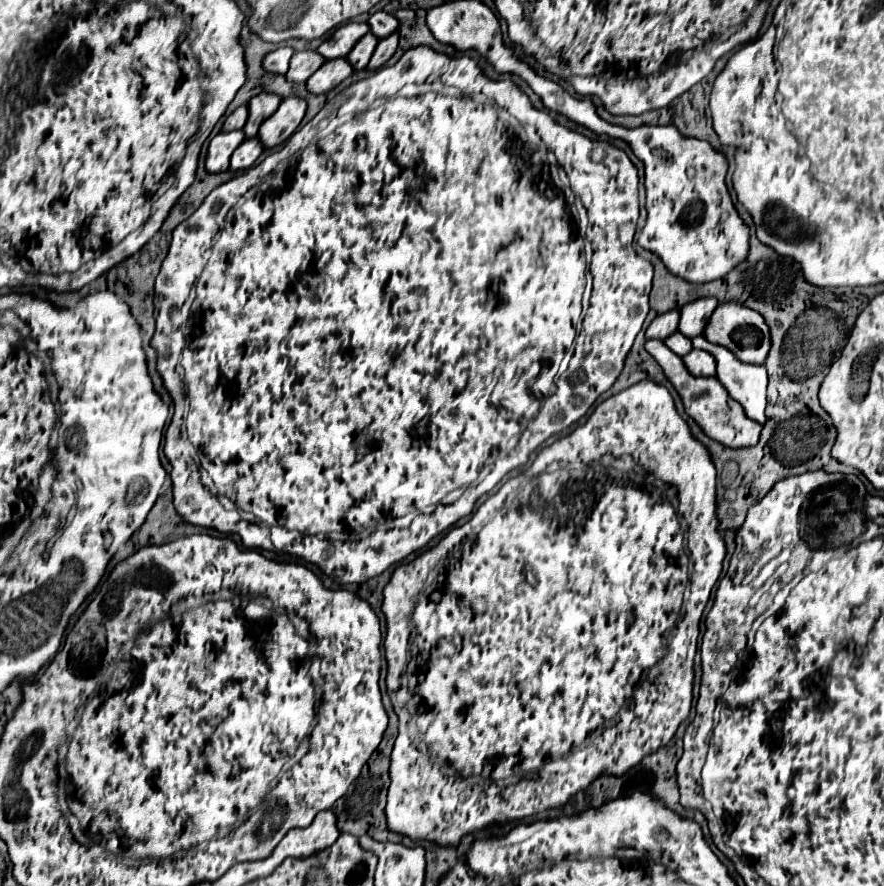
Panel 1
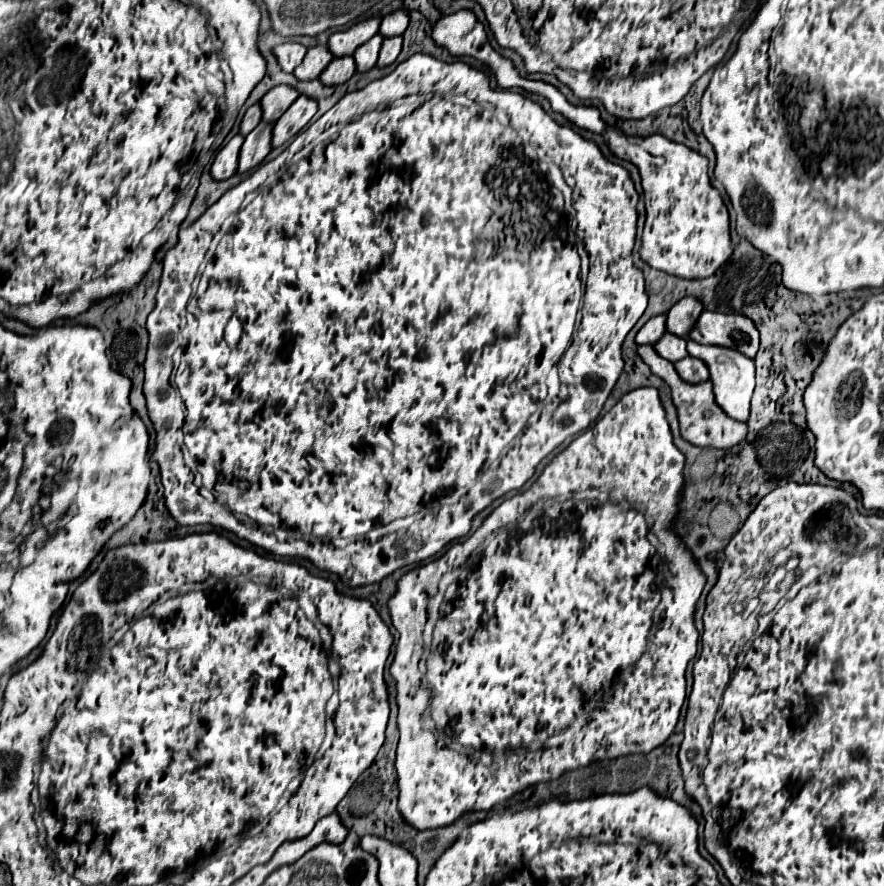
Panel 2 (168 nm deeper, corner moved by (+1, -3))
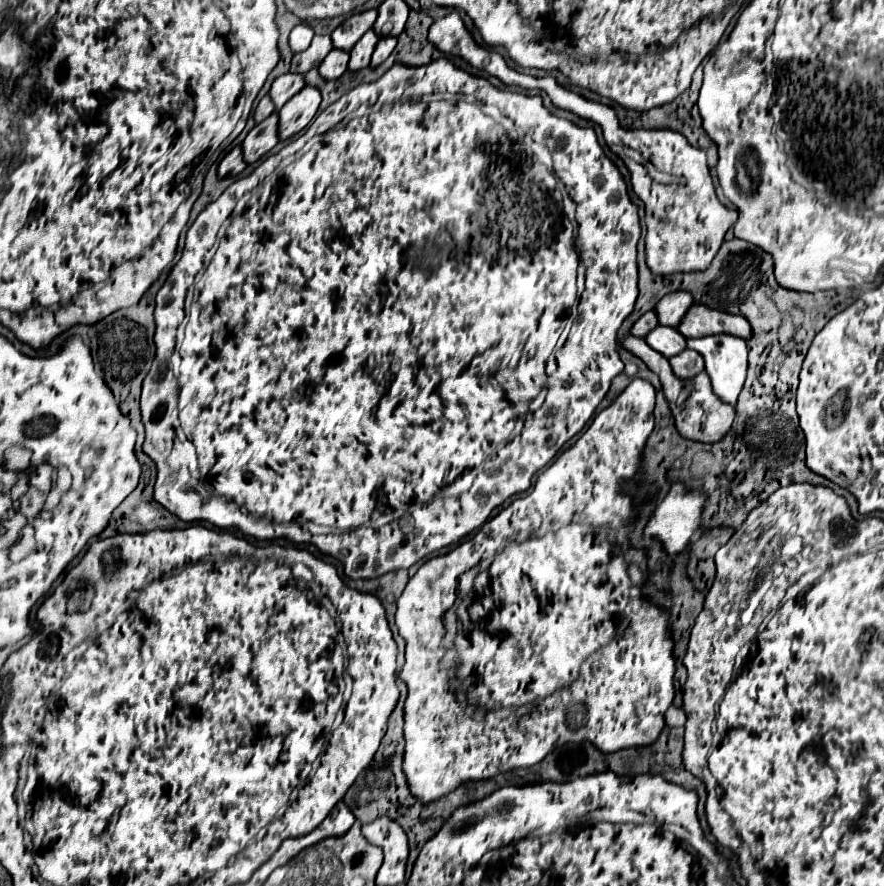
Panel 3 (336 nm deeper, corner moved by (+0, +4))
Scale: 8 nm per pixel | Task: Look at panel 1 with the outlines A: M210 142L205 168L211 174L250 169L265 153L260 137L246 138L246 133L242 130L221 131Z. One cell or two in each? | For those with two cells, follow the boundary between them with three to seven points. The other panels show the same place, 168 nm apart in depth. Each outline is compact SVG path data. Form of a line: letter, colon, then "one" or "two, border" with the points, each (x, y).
A: two, border (245, 137), (229, 157), (230, 169)

